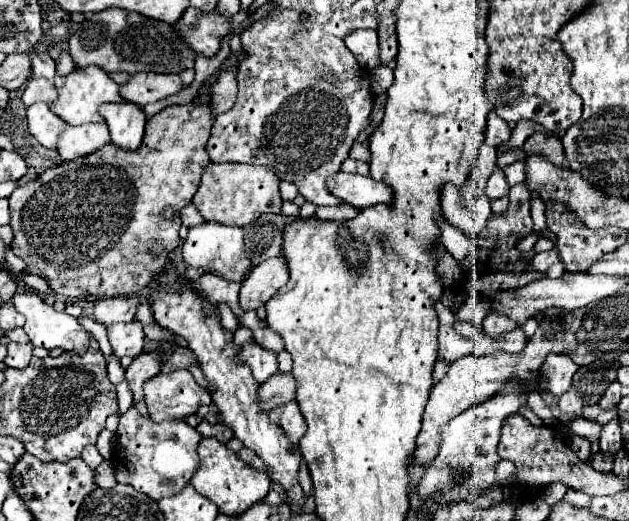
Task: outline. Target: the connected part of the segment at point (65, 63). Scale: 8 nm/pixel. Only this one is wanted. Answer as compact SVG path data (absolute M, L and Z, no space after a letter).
M62 51L62 55L58 57L58 73L68 75L72 69L74 69L74 59L70 57L68 51Z

